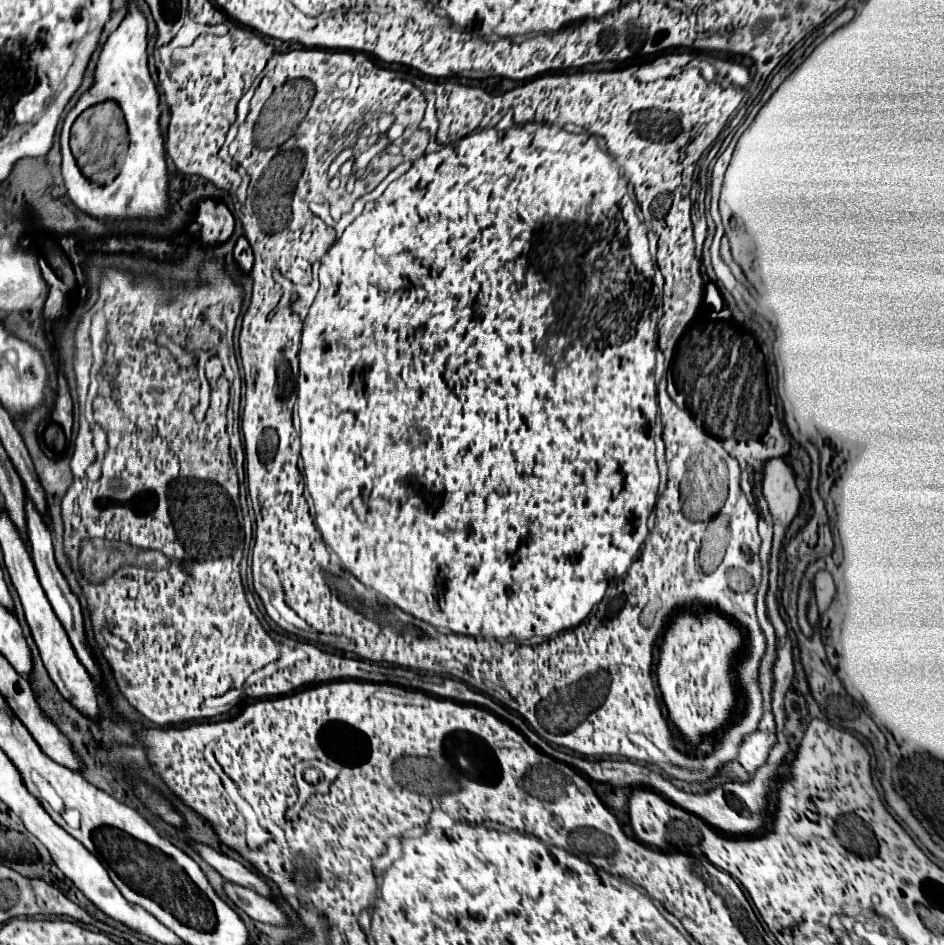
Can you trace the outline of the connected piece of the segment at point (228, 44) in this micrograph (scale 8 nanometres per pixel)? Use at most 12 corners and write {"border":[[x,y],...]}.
{"border":[[230,24],[175,49],[166,152],[218,178],[236,104],[272,46]]}

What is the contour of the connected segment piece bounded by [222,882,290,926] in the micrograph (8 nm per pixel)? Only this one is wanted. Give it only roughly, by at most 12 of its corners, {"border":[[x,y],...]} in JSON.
{"border":[[232,882],[224,898],[250,918],[284,926],[290,918],[268,898]]}

